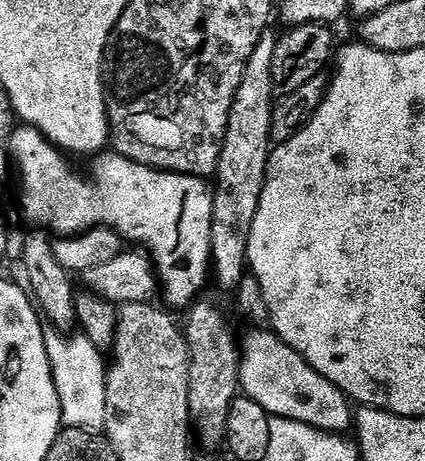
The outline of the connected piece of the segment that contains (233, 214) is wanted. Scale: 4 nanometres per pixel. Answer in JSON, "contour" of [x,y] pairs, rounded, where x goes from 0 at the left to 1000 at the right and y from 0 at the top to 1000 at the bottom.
{"contour":[[[633,61],[614,74],[607,104],[579,139],[569,182],[541,234],[527,319],[504,380],[504,469],[499,471],[499,581],[504,612],[527,629],[555,633],[586,584],[584,531],[598,469],[616,434],[631,345],[642,323],[640,239],[654,219],[645,191],[645,113],[654,89],[652,67]]]}

